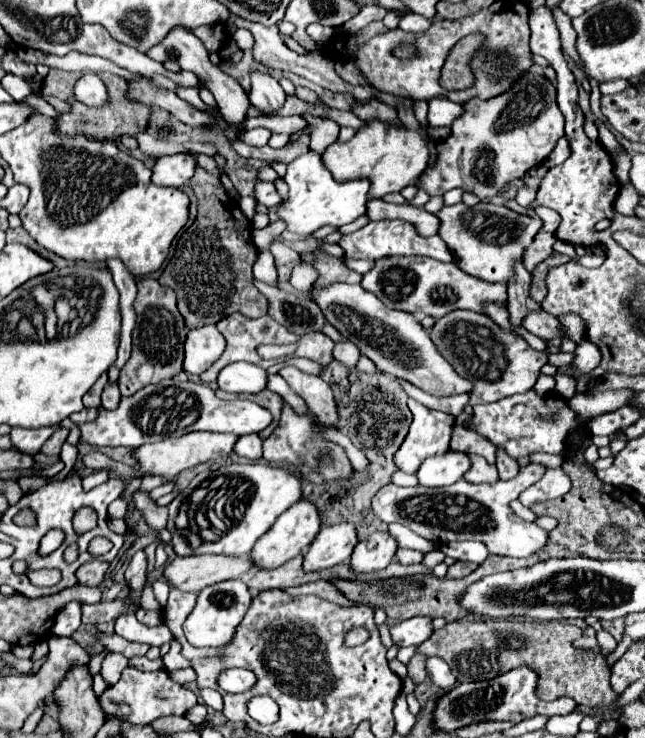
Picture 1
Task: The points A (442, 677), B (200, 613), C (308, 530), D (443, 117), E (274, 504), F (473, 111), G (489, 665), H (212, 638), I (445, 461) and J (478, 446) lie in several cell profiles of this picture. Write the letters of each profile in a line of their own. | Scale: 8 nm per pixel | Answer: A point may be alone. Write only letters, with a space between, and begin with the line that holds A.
A
B H
C
D
E
F
G
I
J

